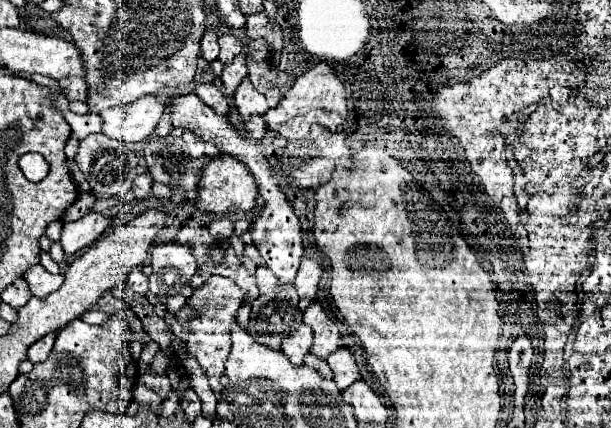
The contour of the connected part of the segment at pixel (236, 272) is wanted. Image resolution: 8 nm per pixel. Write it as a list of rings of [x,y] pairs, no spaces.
[[[183,226],[177,232],[175,242],[185,244],[193,250],[193,256],[197,260],[197,272],[229,276],[237,283],[247,296],[243,303],[252,304],[258,297],[259,290],[255,278],[249,276],[237,260],[233,248],[229,246],[229,238],[209,234],[205,226]]]

